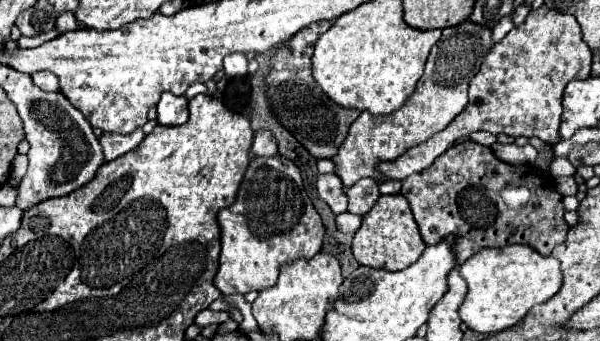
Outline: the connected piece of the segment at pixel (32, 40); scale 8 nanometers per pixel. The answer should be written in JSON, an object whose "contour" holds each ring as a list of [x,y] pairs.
{"contour":[[[53,28],[49,33],[42,33],[41,35],[37,35],[35,37],[25,37],[21,36],[17,41],[18,47],[23,49],[35,48],[47,42],[49,40],[54,39],[59,35],[59,32],[56,28]]]}

